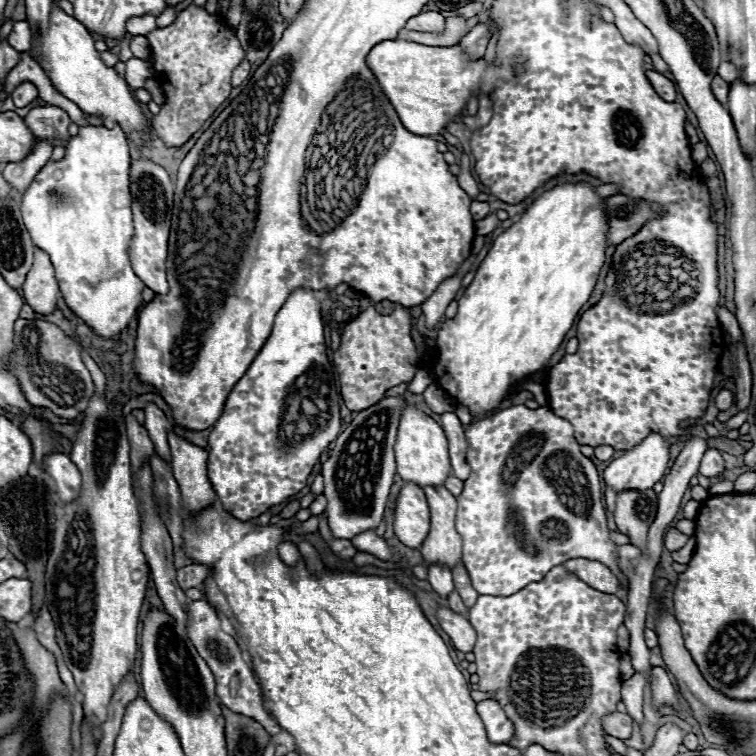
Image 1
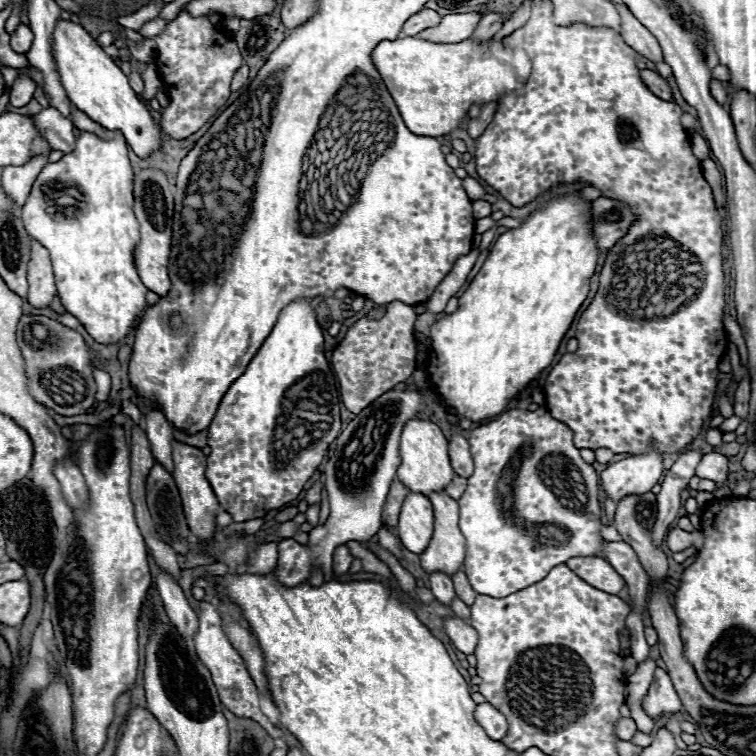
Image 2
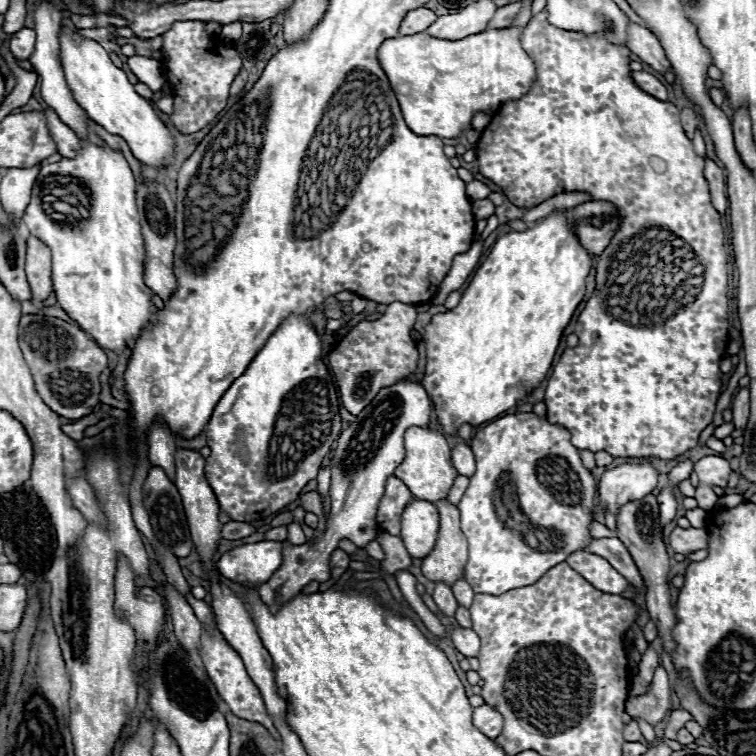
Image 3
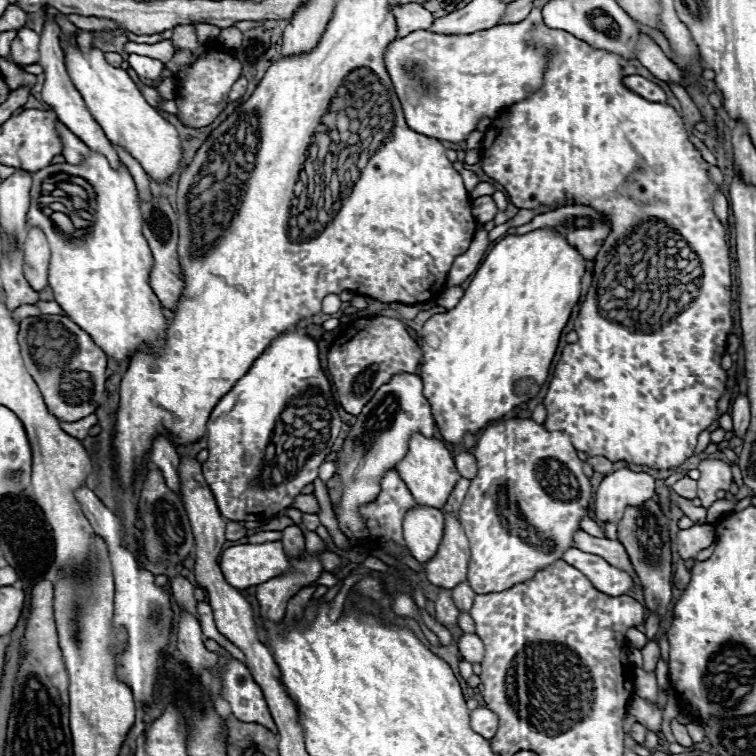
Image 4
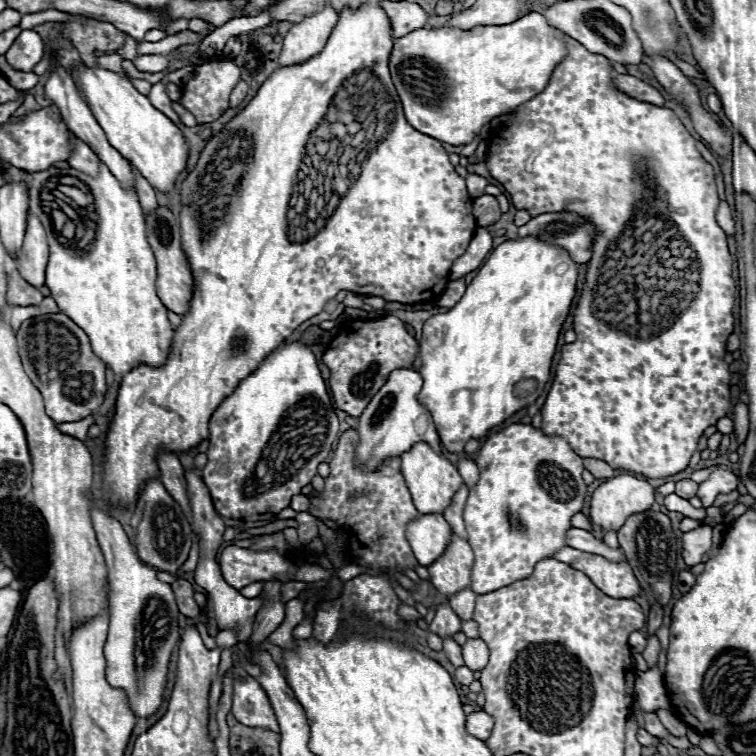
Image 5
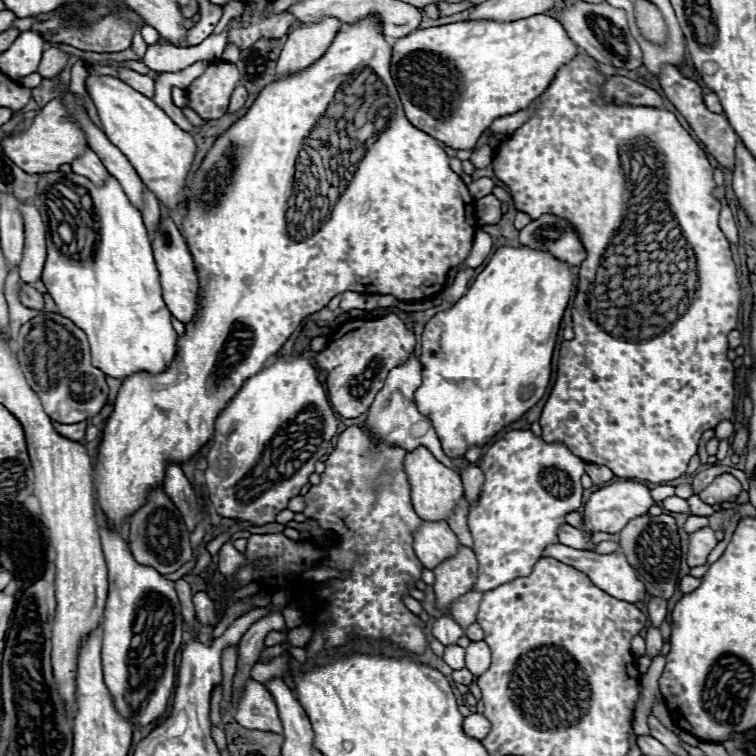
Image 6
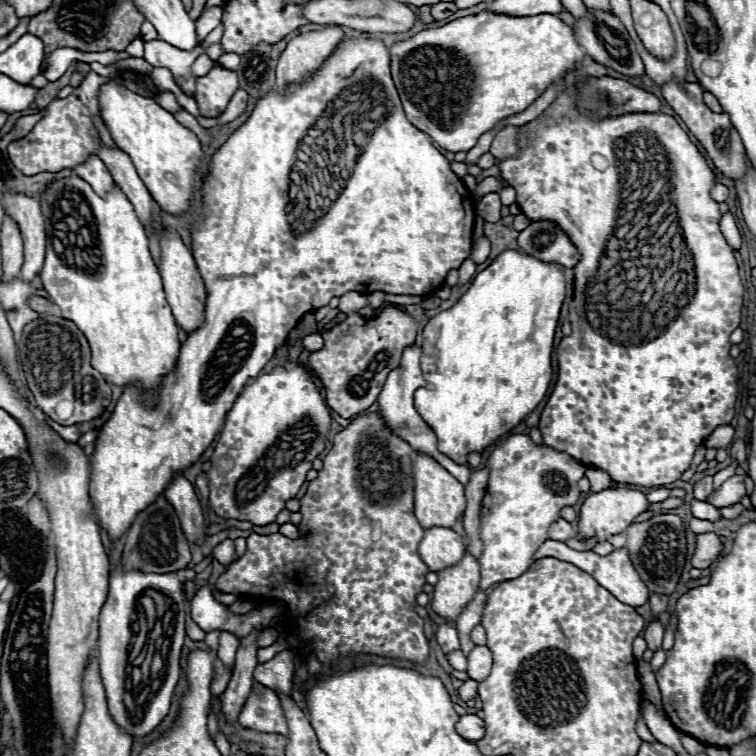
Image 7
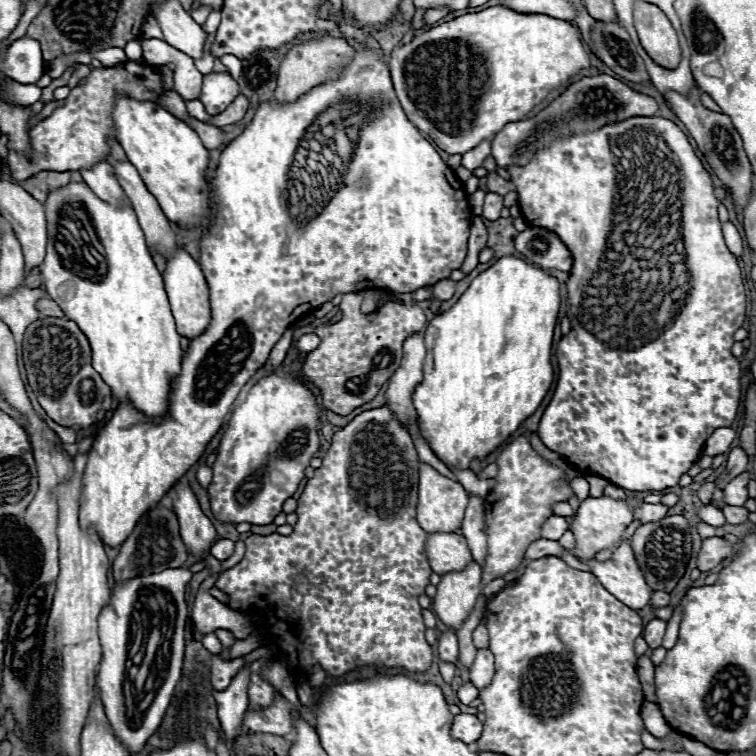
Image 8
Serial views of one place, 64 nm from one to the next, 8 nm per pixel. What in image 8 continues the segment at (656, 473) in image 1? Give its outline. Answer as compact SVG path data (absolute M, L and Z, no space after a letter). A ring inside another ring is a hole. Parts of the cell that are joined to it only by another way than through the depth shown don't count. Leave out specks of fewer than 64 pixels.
M600 496L600 498L586 498L580 508L578 514L572 522L572 532L576 536L576 548L574 554L578 558L594 558L594 554L598 550L604 548L612 548L616 544L616 540L622 536L622 532L626 530L626 526L632 522L634 518L634 508L640 506L644 500L638 496L626 496L624 500L612 498L612 496Z

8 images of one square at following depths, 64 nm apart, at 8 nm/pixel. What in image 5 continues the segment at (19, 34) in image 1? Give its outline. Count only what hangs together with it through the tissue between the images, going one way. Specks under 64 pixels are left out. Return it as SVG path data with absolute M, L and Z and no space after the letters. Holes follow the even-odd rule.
M22 30L4 56L16 70L30 72L44 56L44 40L34 30Z

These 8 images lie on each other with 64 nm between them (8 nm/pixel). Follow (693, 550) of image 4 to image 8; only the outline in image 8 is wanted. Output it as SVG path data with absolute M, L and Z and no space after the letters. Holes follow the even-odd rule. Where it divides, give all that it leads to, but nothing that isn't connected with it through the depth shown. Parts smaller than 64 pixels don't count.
M718 536L704 538L698 560L696 560L696 566L698 566L698 570L708 572L708 570L716 568L730 554L732 554L732 546L724 538L718 538Z

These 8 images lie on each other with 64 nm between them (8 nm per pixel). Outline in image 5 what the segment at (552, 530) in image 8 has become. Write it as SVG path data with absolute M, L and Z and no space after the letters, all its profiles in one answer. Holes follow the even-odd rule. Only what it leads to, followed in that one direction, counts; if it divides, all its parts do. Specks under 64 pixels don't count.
M570 528L568 530L566 544L572 546L572 548L578 548L582 552L592 552L592 554L604 556L608 560L616 560L616 562L620 562L620 560L626 558L620 548L610 548L610 546L604 544L604 540L598 540L596 536L592 536L590 532L580 530L580 528Z

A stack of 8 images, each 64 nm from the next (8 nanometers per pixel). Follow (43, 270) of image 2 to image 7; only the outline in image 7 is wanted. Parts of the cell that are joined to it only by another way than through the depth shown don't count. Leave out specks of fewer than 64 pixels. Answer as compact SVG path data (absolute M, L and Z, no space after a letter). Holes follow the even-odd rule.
M2 194L6 212L18 222L22 238L24 238L24 264L22 264L22 280L34 280L44 264L46 254L46 226L40 212L38 200L22 194Z

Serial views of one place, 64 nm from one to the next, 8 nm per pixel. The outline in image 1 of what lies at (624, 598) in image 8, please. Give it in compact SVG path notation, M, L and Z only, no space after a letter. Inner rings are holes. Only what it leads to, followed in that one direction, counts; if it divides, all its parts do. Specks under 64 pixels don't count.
M574 558L564 562L564 568L572 574L576 574L582 582L586 582L590 588L596 588L606 594L614 594L618 590L618 580L616 576L600 562L584 560L584 558Z

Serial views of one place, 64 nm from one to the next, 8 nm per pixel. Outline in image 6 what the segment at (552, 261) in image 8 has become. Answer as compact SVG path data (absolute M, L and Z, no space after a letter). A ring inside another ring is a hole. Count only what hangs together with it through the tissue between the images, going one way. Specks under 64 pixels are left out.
M544 214L524 226L520 230L520 244L546 250L570 266L580 266L586 260L586 248L576 228L554 214Z

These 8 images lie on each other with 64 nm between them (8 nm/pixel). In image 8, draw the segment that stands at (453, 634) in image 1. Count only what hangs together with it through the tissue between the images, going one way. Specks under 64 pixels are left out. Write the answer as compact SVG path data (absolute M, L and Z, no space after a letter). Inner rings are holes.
M482 648L476 652L474 664L470 668L470 680L476 688L484 688L490 684L494 676L494 656L488 648Z

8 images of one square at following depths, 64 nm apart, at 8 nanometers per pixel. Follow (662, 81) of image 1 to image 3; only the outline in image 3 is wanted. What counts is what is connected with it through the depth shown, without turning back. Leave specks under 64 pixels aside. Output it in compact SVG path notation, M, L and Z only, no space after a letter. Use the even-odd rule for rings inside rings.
M634 72L632 78L634 78L634 82L636 82L644 92L648 92L650 96L654 96L654 98L658 98L658 100L668 100L668 90L666 90L666 86L664 86L656 76L652 76L652 74L648 74L648 72Z

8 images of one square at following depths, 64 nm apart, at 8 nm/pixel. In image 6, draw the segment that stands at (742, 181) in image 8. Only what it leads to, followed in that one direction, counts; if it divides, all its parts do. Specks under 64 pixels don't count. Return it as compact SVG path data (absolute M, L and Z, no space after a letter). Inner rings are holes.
M664 64L664 68L660 68L658 78L660 78L660 86L662 86L666 98L678 108L678 112L682 112L682 116L688 120L688 124L692 126L696 136L702 140L706 150L718 160L720 166L732 170L734 168L734 148L736 148L738 138L736 138L736 132L732 130L732 126L728 124L728 120L722 114L714 114L704 106L702 88L694 80L688 80L678 68L672 68L670 64Z

